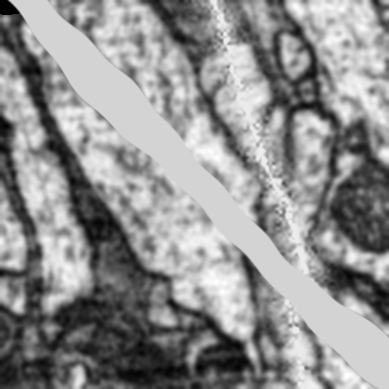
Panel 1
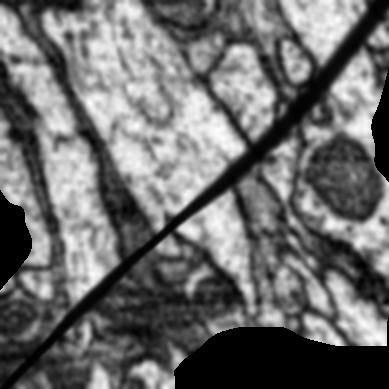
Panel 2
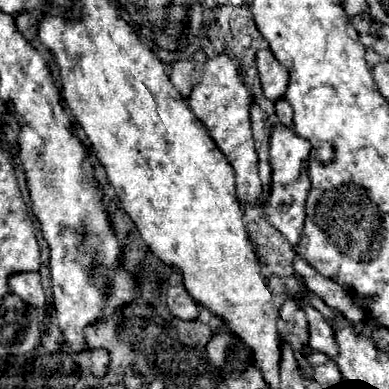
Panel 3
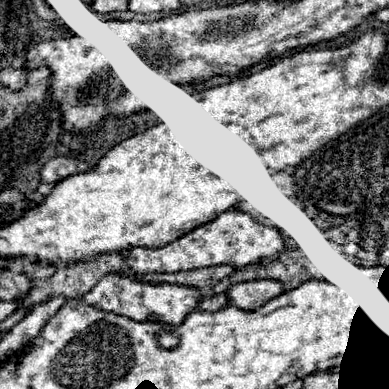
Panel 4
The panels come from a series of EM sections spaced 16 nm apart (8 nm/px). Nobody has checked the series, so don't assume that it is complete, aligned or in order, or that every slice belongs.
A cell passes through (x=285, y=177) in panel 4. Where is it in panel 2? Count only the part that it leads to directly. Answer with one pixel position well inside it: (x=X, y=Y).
(x=202, y=53)

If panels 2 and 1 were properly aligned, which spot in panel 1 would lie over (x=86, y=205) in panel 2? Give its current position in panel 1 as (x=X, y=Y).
(x=61, y=212)

